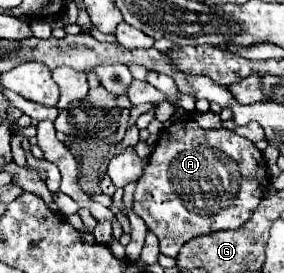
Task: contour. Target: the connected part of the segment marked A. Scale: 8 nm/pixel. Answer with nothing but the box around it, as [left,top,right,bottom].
[133,119,267,257]

